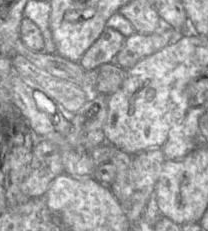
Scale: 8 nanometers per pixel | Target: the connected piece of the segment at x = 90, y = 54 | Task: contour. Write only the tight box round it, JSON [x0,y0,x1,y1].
[79,27,126,71]

